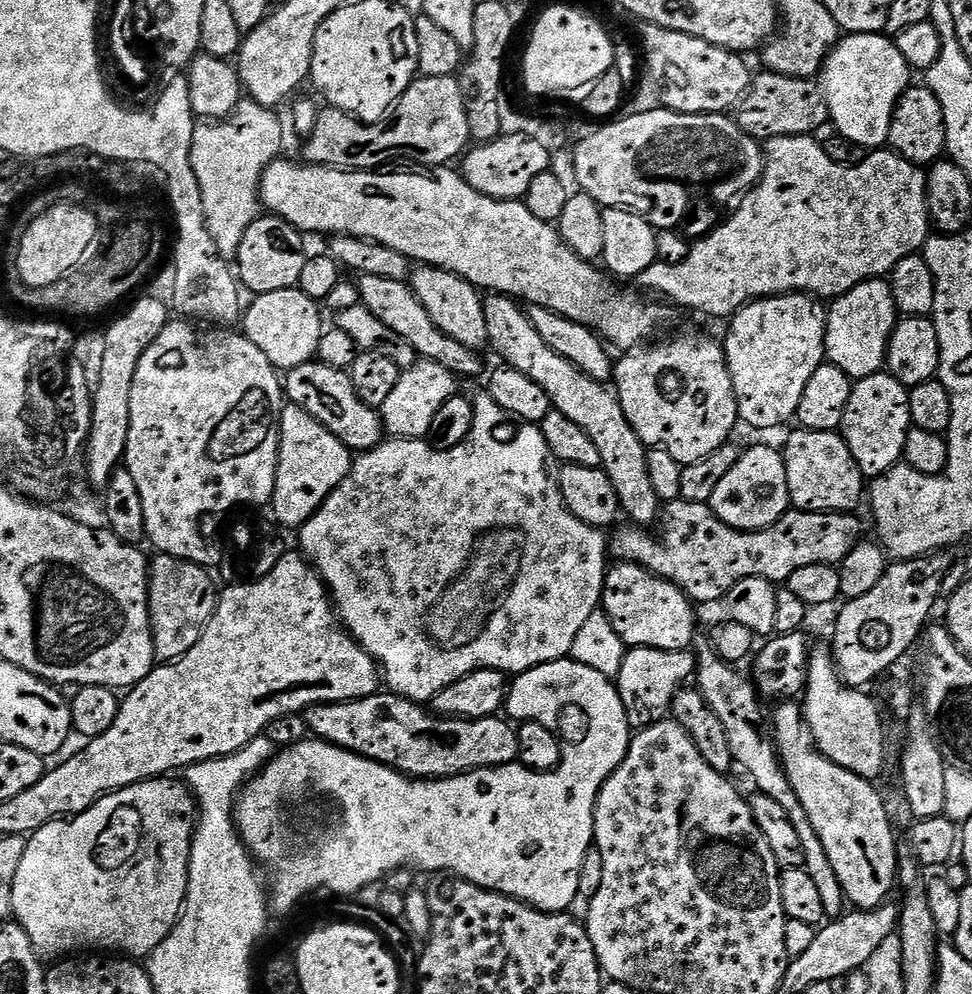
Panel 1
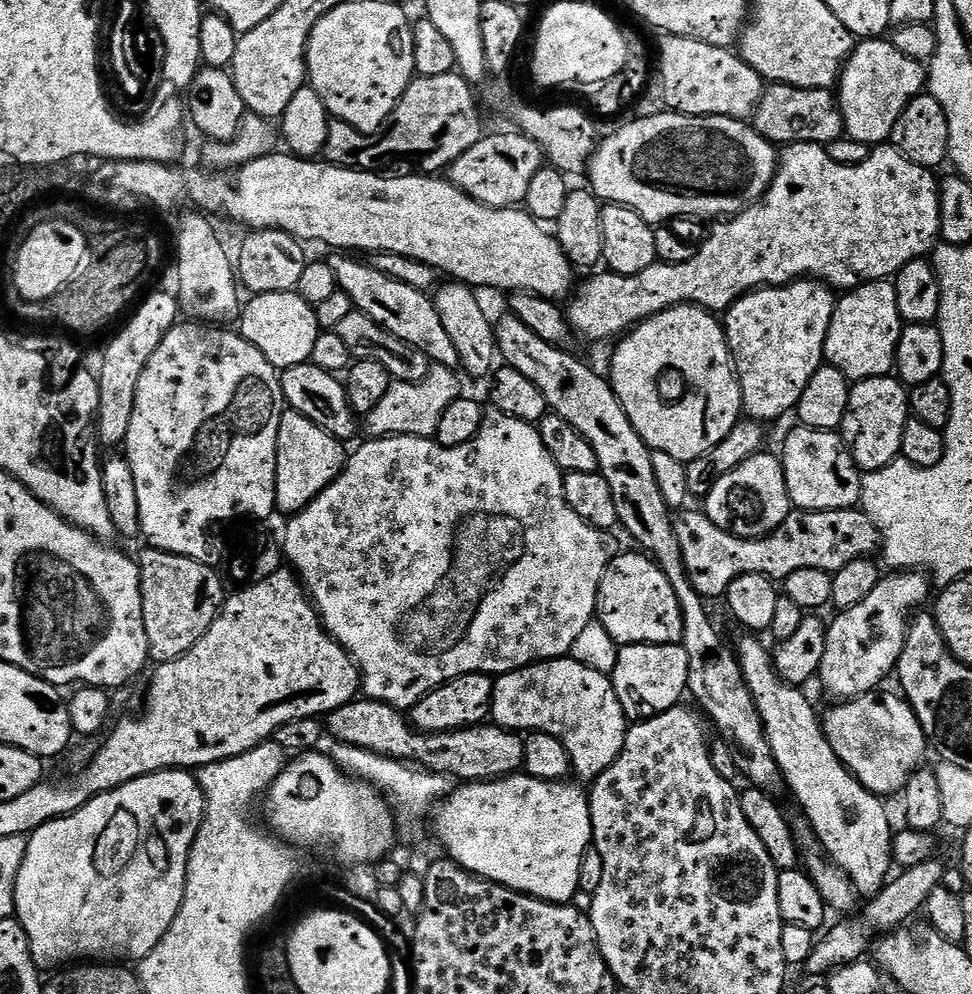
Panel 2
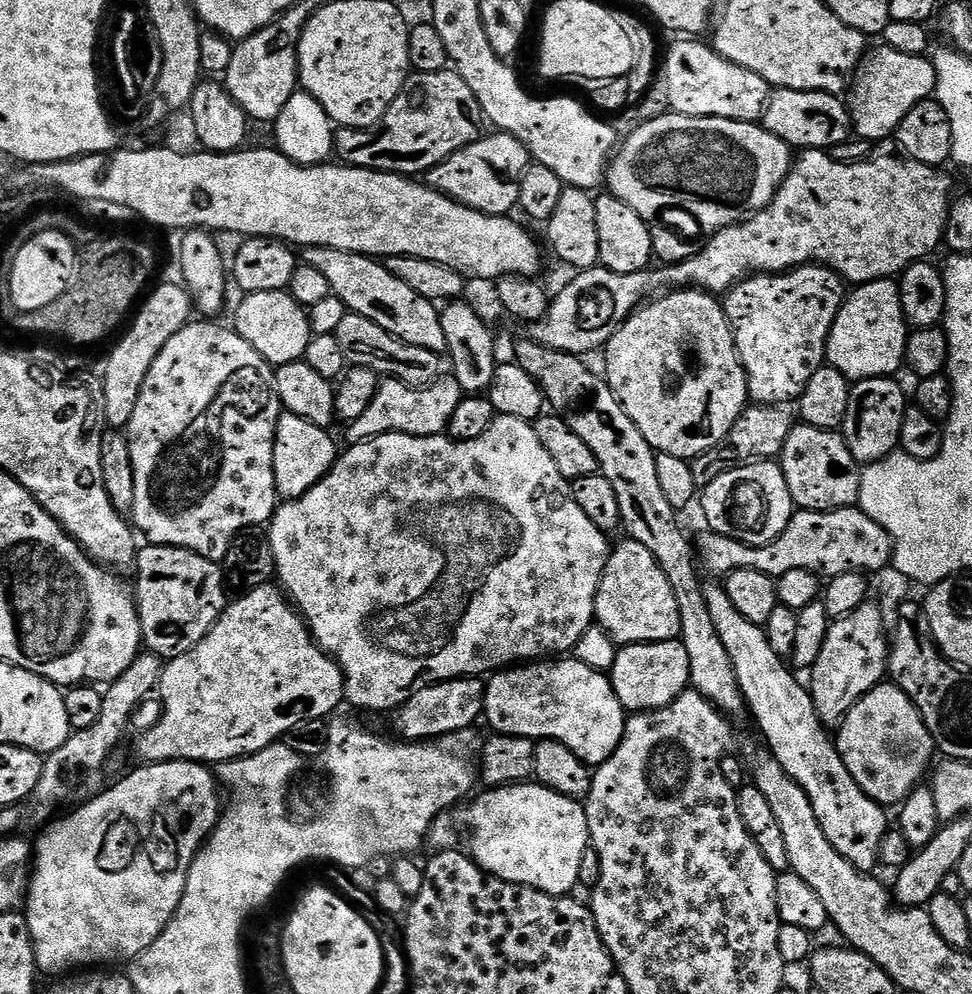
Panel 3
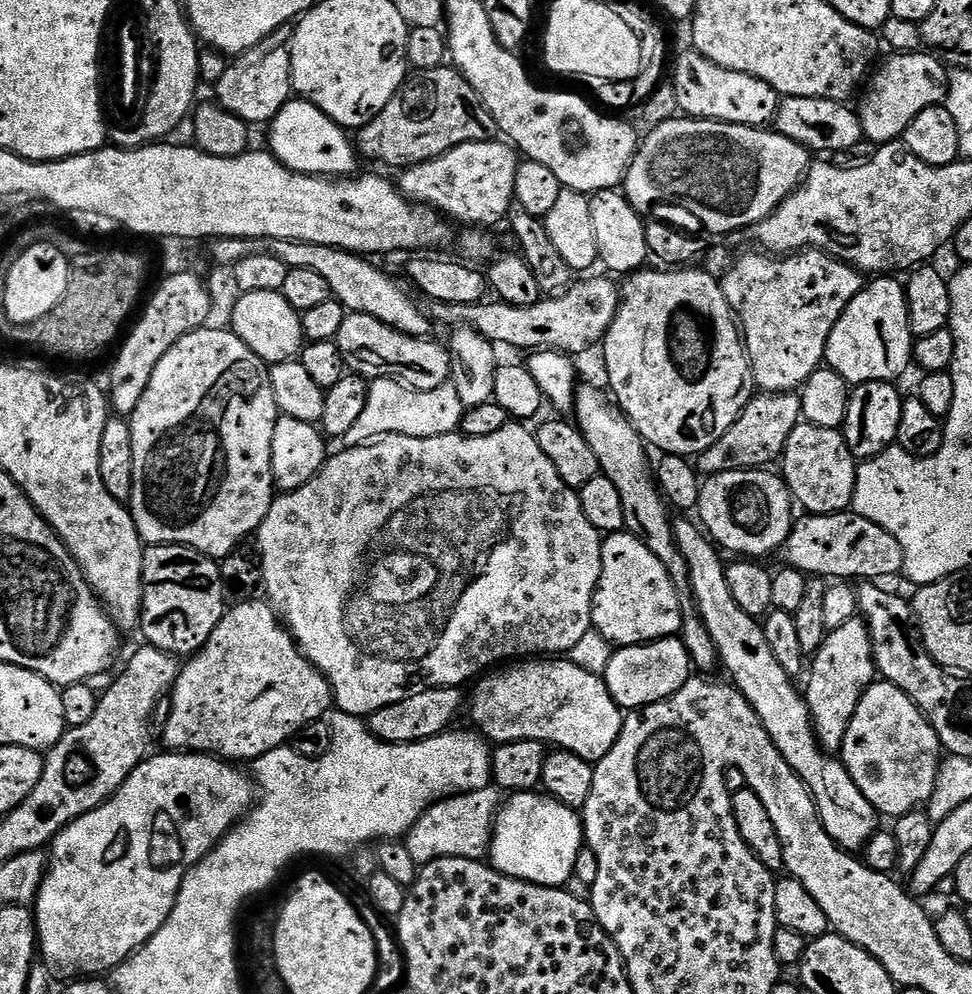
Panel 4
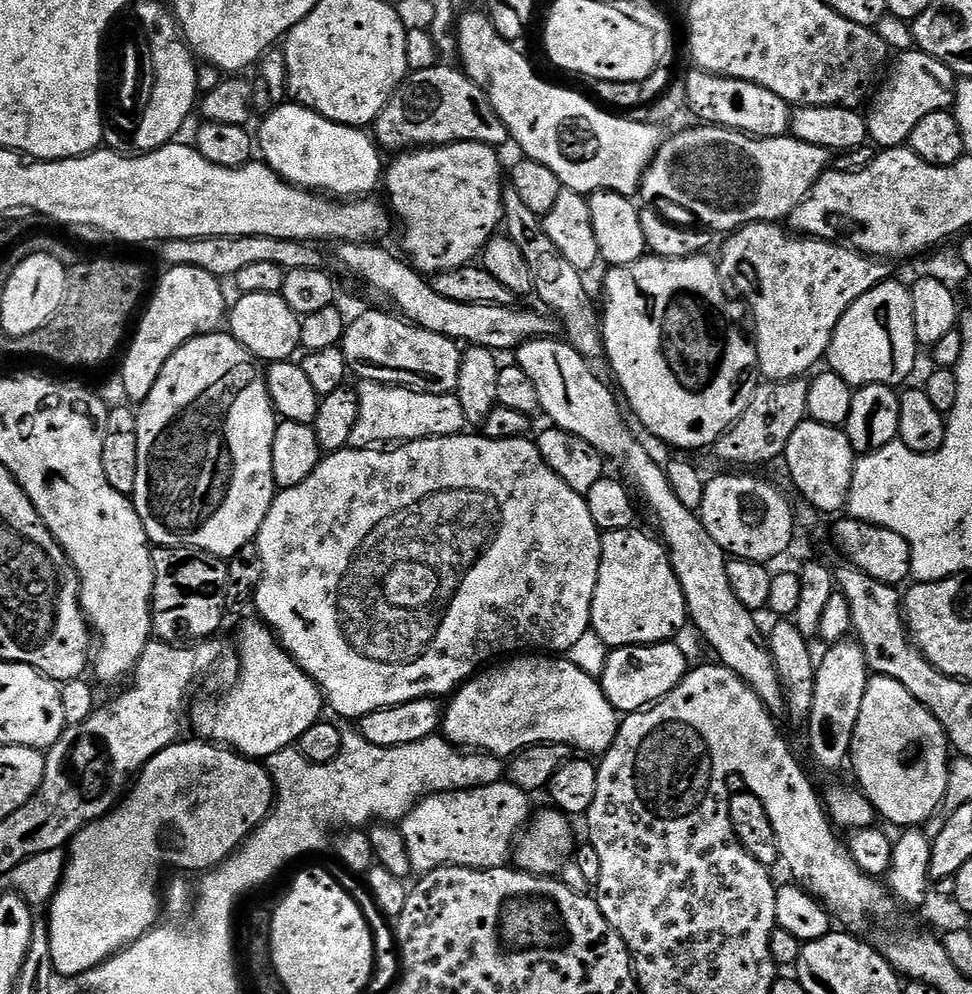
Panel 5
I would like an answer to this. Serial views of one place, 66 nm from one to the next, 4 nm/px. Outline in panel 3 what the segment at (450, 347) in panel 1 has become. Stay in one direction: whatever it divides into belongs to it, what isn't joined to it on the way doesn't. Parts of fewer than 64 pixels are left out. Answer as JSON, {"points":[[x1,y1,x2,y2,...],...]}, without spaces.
{"points":[[326,246,303,249,302,260,325,275,326,282,330,282,332,295,342,298,351,315,370,318,370,322,382,326,386,334,394,334,394,338,410,346,418,346,437,354,447,353,448,343,446,334,442,334,437,305,422,298,422,294,417,294,415,290,410,290,406,282,394,278,387,263,357,252,334,250]]}

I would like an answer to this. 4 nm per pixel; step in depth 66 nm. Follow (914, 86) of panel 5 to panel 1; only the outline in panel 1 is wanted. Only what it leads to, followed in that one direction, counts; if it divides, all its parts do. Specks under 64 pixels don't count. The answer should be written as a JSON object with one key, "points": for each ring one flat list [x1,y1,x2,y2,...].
{"points":[[879,32,841,35,822,69,822,87,831,127,841,136,869,150,888,144,894,110,913,83,914,70,902,58,895,39]]}

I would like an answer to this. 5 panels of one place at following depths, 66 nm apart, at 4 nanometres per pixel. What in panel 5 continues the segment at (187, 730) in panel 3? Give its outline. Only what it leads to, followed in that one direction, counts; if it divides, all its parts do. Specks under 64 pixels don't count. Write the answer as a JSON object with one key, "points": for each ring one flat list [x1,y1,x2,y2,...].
{"points":[[251,618,240,628,240,633,236,636,236,652,240,655,240,681,233,686,228,692,228,697,225,698,224,704,219,704,216,700,204,700,201,704,193,703,190,708,190,728,197,732,199,739,204,742,212,742,232,749,233,752,239,752,240,755,249,757,257,762,267,761,269,756,278,754,278,750,283,748,291,748,302,738,302,734,306,734,306,730,310,730,310,726,314,726,316,721,321,719,322,713,320,711,325,711,326,705,324,702,324,695,320,692,320,689,316,687,315,684,309,680,308,675,296,665,295,660,292,659,292,655,289,654,284,648,281,648,277,638,276,633,268,627,267,624,261,622,259,619]]}

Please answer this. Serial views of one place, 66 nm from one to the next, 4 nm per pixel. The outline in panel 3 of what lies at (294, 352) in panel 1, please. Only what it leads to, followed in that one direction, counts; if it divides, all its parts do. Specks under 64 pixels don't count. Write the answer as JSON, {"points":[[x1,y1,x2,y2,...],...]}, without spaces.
{"points":[[249,292,243,297,244,301,236,308,236,324,234,331,262,358,273,366,292,364,295,360,303,360,306,346,312,341,312,327,308,321,308,313,289,292]]}

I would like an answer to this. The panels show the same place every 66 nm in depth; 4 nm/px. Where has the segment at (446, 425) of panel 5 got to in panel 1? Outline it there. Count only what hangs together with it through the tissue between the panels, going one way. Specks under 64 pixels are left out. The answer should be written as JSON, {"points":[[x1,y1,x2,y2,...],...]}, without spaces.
{"points":[[417,359,410,368,401,371,398,386,394,386,390,398,378,409,383,421,384,431,389,437,402,440,418,440,427,437,438,409,445,404,451,396,457,395,458,377,438,362]]}

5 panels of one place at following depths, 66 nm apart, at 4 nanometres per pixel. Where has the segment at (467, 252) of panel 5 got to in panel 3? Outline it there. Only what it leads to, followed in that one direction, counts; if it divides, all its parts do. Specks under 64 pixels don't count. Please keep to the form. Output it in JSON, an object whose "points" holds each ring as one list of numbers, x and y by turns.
{"points":[[508,132,492,135,496,136,485,135,458,150,449,160,433,166,426,173,428,187,487,216,509,215,520,202,520,183,530,163,528,147]]}

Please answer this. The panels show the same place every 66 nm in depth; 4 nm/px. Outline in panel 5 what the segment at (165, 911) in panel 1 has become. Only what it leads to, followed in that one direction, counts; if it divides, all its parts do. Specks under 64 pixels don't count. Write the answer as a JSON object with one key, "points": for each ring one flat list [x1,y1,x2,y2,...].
{"points":[[177,742,171,744,166,750,162,750,150,762,140,769,131,785,130,791,117,803,108,815,96,820,93,824,88,824,70,842,70,847,66,852,66,863,64,865,64,875,60,885,55,892,51,893,52,905,48,908,48,937,50,938,50,958,52,959,52,970,57,977,76,976,83,977,85,972,91,968,96,968,102,962,106,962,116,953,133,944,138,938,145,936,147,932,157,927,156,920,162,916,162,892,156,889,156,875,169,864,172,868,185,868,188,872,203,874,216,868,228,856,231,856,245,840,248,839,249,832,252,832,262,823,274,807,274,785,268,769,263,763,257,762,249,757,233,752,232,749,223,747,215,742,195,742,196,744,184,744]]}

